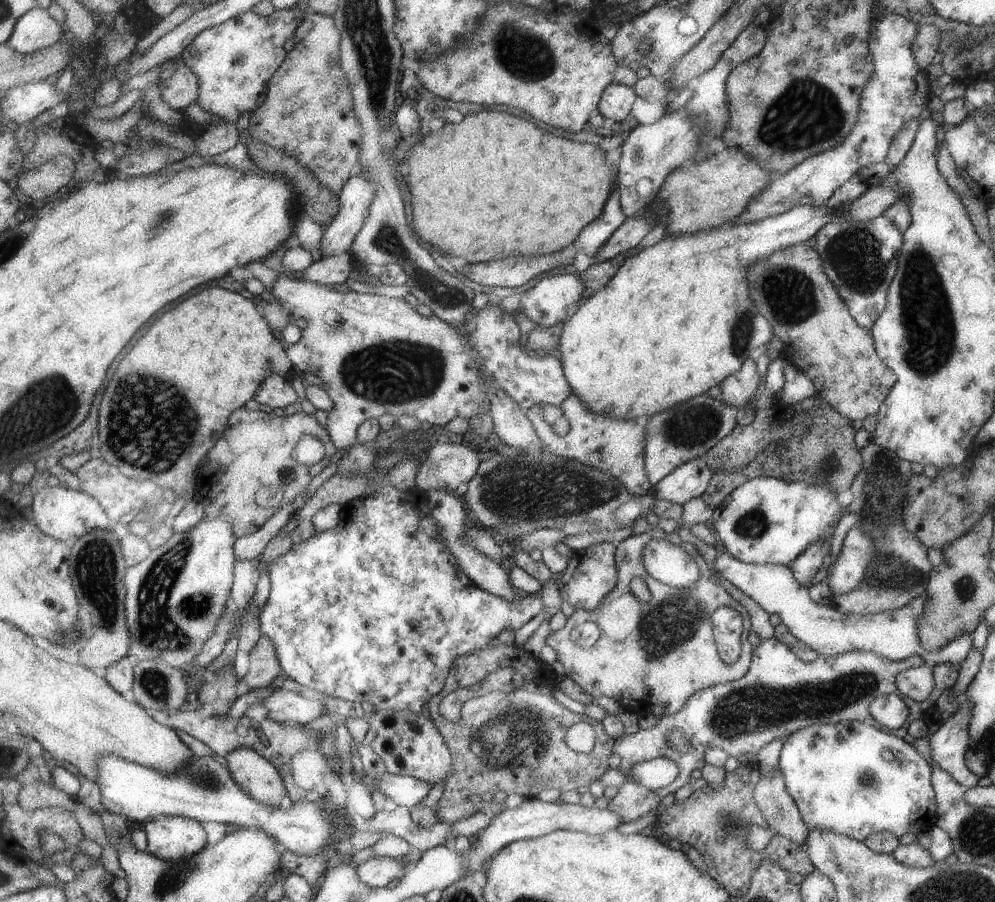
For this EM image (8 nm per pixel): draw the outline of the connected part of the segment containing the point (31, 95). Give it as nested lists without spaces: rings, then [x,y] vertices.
[[[56,77],[39,82],[25,83],[6,92],[4,96],[5,121],[13,120],[18,124],[35,121],[38,114],[46,113],[66,101],[67,92],[61,92],[55,84]]]

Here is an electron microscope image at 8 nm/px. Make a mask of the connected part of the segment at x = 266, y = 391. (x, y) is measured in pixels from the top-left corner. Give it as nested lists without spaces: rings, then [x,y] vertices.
[[[276,374],[270,376],[265,383],[259,387],[254,400],[274,408],[285,408],[297,400],[298,393],[295,384],[291,382],[292,375],[283,376]]]

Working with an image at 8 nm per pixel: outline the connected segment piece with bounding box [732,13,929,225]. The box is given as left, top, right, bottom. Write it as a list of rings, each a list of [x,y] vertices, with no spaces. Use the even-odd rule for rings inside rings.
[[[874,14],[868,40],[872,74],[860,95],[860,110],[856,122],[846,138],[832,149],[803,159],[797,167],[790,168],[785,174],[771,180],[762,191],[751,197],[746,211],[732,224],[757,223],[768,217],[781,215],[799,205],[823,205],[834,190],[847,182],[858,168],[885,159],[895,134],[908,121],[919,118],[927,102],[929,90],[925,70],[919,68],[912,52],[919,26],[901,15],[877,15]]]

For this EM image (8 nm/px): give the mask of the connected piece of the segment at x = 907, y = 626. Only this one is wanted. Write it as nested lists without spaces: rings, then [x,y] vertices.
[[[718,548],[715,559],[716,570],[727,581],[751,597],[768,614],[775,612],[788,631],[812,648],[818,655],[837,656],[849,651],[867,651],[890,661],[903,660],[911,655],[919,655],[927,664],[959,664],[971,647],[972,635],[960,634],[940,647],[937,651],[926,651],[917,636],[916,618],[924,607],[923,595],[910,600],[905,606],[893,611],[883,611],[870,615],[840,613],[833,606],[814,603],[807,595],[808,587],[800,585],[787,565],[773,563],[744,563],[735,558],[725,548]]]

